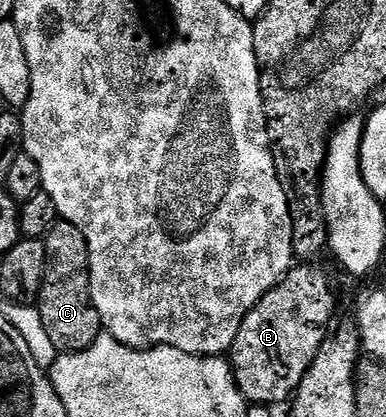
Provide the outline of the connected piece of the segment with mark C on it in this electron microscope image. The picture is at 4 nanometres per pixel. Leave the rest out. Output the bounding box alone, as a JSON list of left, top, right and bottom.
[36,221,104,353]

